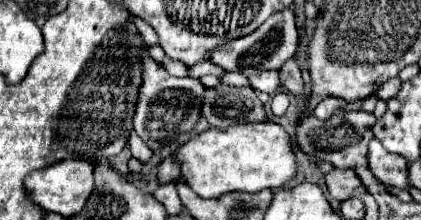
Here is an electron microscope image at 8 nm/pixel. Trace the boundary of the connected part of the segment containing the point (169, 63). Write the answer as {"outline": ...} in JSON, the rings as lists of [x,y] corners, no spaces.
{"outline":[[[165,57],[161,65],[163,65],[167,71],[171,71],[171,75],[175,75],[175,77],[187,77],[187,75],[189,75],[189,67],[187,67],[185,63],[173,61],[173,59],[169,59],[169,57]]]}

